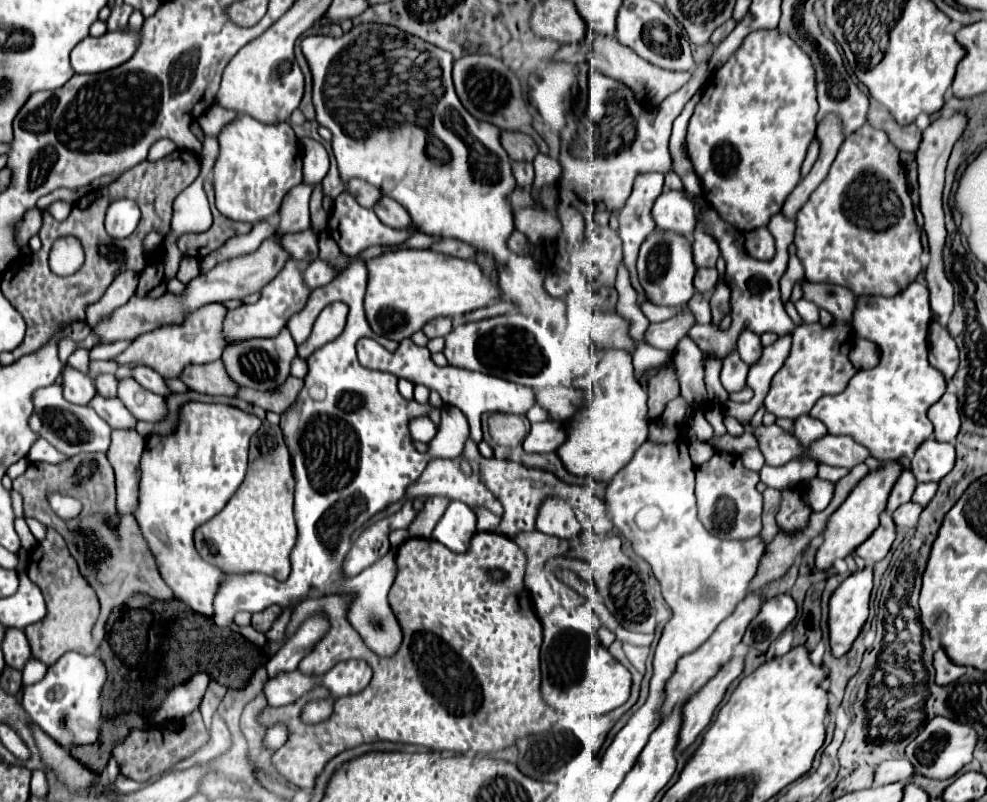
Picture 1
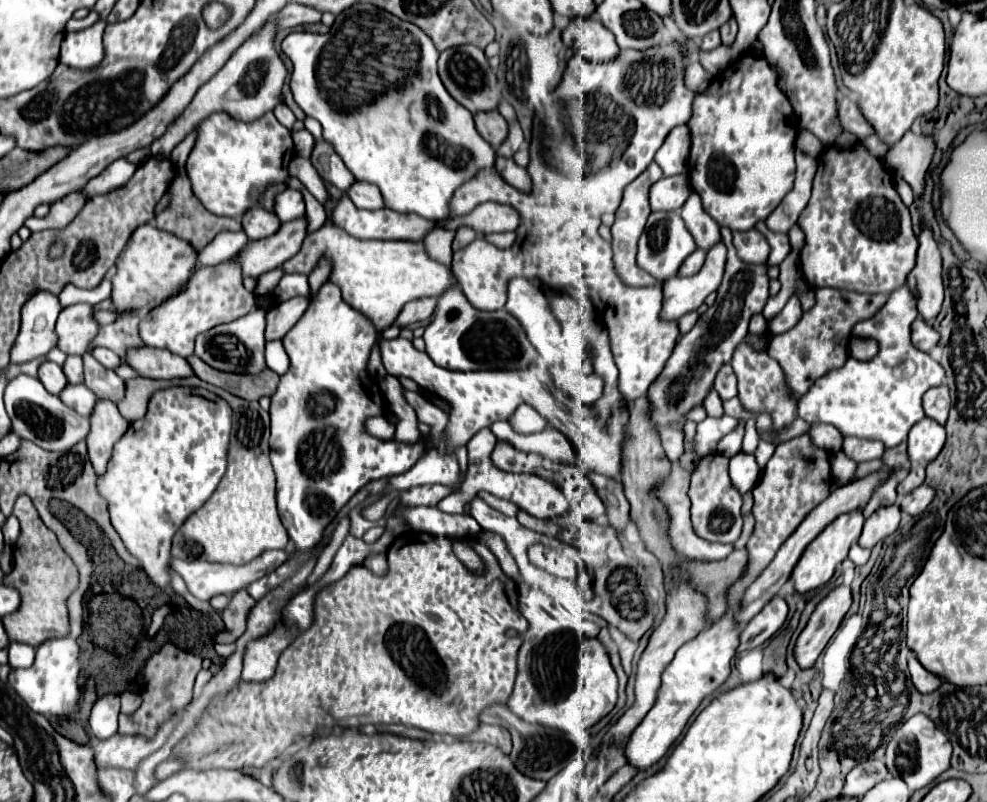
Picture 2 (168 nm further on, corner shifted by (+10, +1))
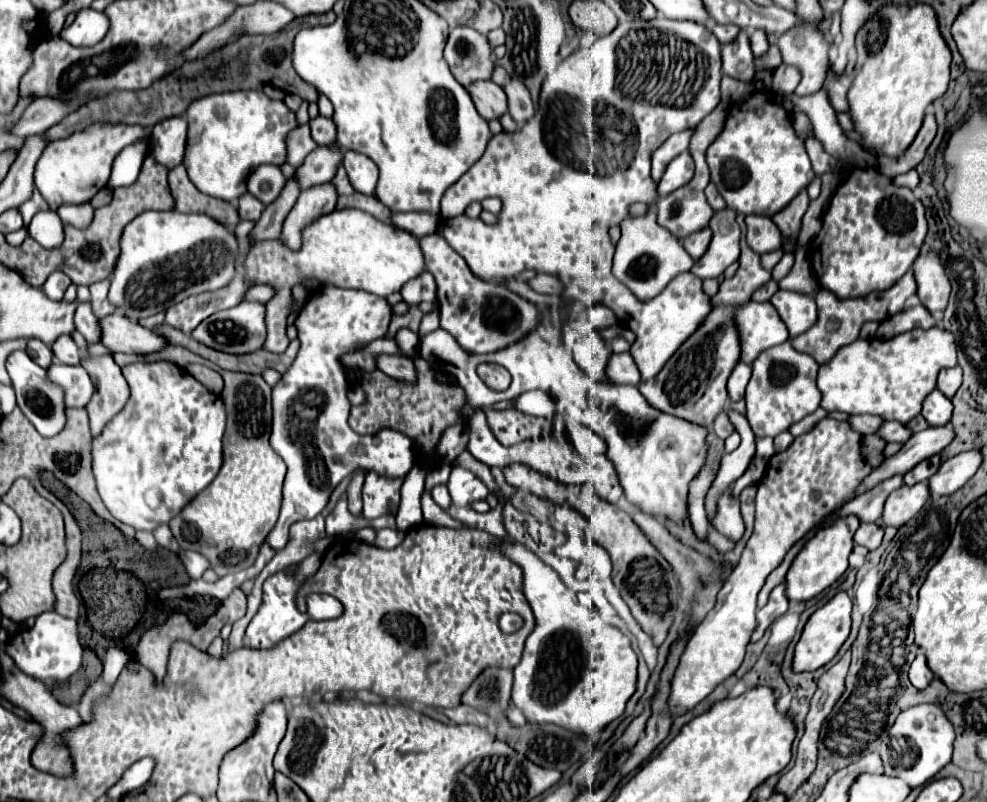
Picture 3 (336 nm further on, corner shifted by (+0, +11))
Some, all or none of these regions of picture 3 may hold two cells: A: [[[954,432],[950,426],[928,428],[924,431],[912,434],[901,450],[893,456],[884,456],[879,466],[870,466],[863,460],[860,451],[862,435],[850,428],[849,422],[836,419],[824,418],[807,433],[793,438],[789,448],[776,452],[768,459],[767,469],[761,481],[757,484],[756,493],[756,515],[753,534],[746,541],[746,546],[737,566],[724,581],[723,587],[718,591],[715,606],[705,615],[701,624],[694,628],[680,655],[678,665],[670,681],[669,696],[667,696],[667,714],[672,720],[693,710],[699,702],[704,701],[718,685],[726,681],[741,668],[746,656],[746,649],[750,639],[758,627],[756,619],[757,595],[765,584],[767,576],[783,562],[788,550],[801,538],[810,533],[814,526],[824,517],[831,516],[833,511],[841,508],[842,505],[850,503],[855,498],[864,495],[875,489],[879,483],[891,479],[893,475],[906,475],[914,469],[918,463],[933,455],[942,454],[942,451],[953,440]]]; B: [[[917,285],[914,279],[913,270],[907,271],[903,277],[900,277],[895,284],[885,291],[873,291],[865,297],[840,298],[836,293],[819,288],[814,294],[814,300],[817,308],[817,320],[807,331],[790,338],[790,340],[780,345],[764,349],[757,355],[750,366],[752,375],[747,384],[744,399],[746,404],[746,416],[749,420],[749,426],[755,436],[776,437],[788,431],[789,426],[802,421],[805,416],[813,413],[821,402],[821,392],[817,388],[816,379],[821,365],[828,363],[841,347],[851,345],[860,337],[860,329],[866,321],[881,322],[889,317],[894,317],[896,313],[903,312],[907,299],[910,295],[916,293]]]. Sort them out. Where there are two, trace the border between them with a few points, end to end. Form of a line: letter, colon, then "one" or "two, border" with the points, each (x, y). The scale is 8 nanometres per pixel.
A: two, border (872, 466), (854, 488), (853, 492), (843, 502), (844, 504)
B: two, border (790, 340), (790, 343), (797, 350), (805, 352), (820, 365)

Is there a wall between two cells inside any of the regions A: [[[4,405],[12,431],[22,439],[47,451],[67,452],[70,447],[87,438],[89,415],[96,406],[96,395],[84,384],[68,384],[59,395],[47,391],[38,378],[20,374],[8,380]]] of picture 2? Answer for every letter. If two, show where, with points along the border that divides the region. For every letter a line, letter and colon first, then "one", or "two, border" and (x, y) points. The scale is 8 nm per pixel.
A: two, border (58, 395), (66, 406), (71, 407), (79, 414), (87, 416)

